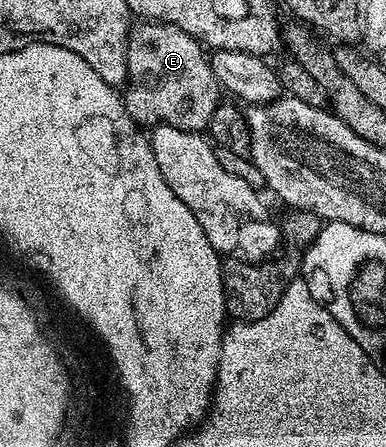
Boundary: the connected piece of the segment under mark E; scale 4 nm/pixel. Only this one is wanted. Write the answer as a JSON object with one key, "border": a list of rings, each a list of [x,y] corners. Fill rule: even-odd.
{"border":[[[138,22],[130,30],[129,41],[125,44],[125,64],[127,82],[123,87],[123,92],[125,91],[123,102],[125,111],[133,118],[134,123],[142,128],[146,127],[145,129],[152,129],[161,123],[166,123],[175,129],[198,133],[208,128],[215,109],[222,102],[223,88],[211,69],[206,48],[187,33],[183,33],[183,29],[170,23]]]}

